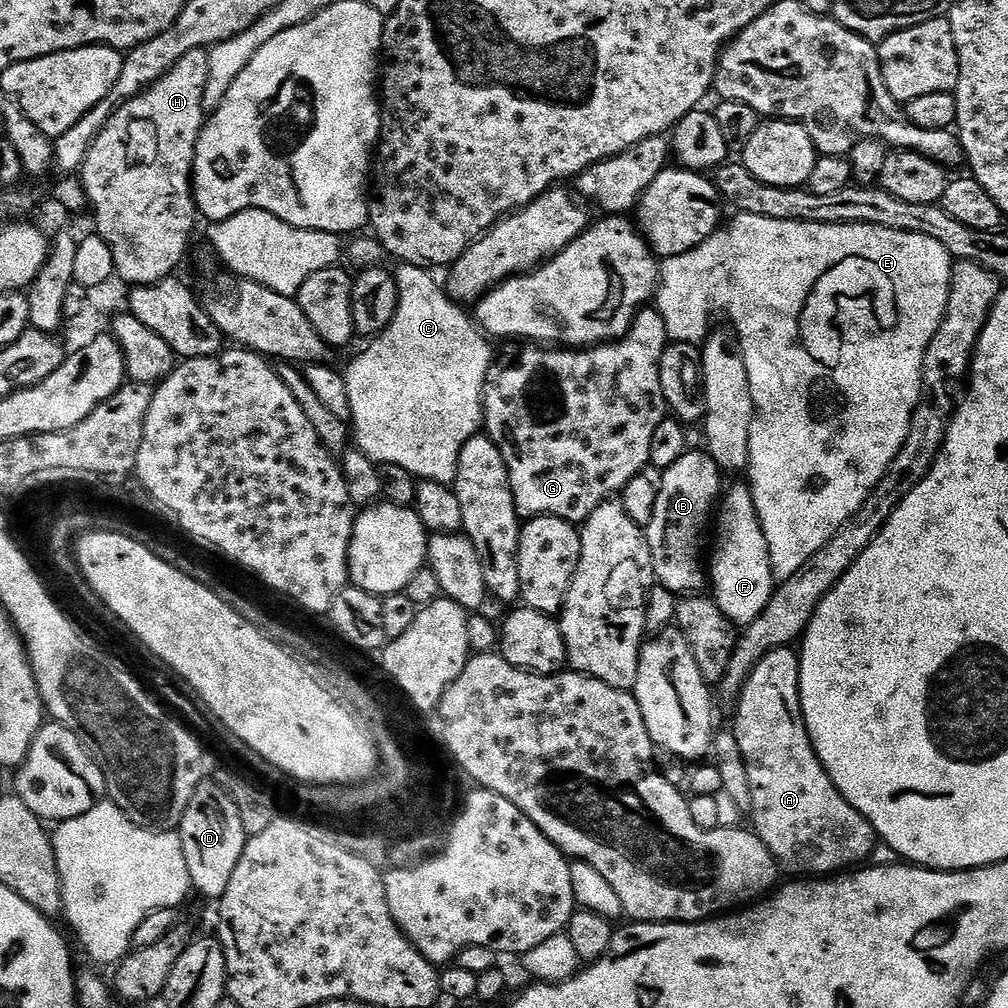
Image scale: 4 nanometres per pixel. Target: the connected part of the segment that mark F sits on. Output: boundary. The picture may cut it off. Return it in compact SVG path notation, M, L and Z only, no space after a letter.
M747 483L736 484L723 493L714 520L714 536L715 532L716 545L710 548L711 599L731 624L747 626L766 610L774 591L770 546Z

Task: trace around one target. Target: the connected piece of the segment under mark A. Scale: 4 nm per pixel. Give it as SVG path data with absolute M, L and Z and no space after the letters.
M795 647L776 648L754 666L741 688L736 704L738 750L746 762L750 778L751 827L763 842L777 865L792 878L828 878L863 865L878 847L878 837L870 822L836 789L816 756L800 705L800 658Z

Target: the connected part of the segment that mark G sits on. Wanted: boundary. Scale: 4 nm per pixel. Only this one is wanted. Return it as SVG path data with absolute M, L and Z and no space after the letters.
M645 306L621 340L583 350L528 346L513 372L508 368L489 372L484 383L483 427L506 462L520 517L553 516L583 525L598 506L613 499L630 478L649 467L654 432L666 417L660 363L669 343L662 314Z

